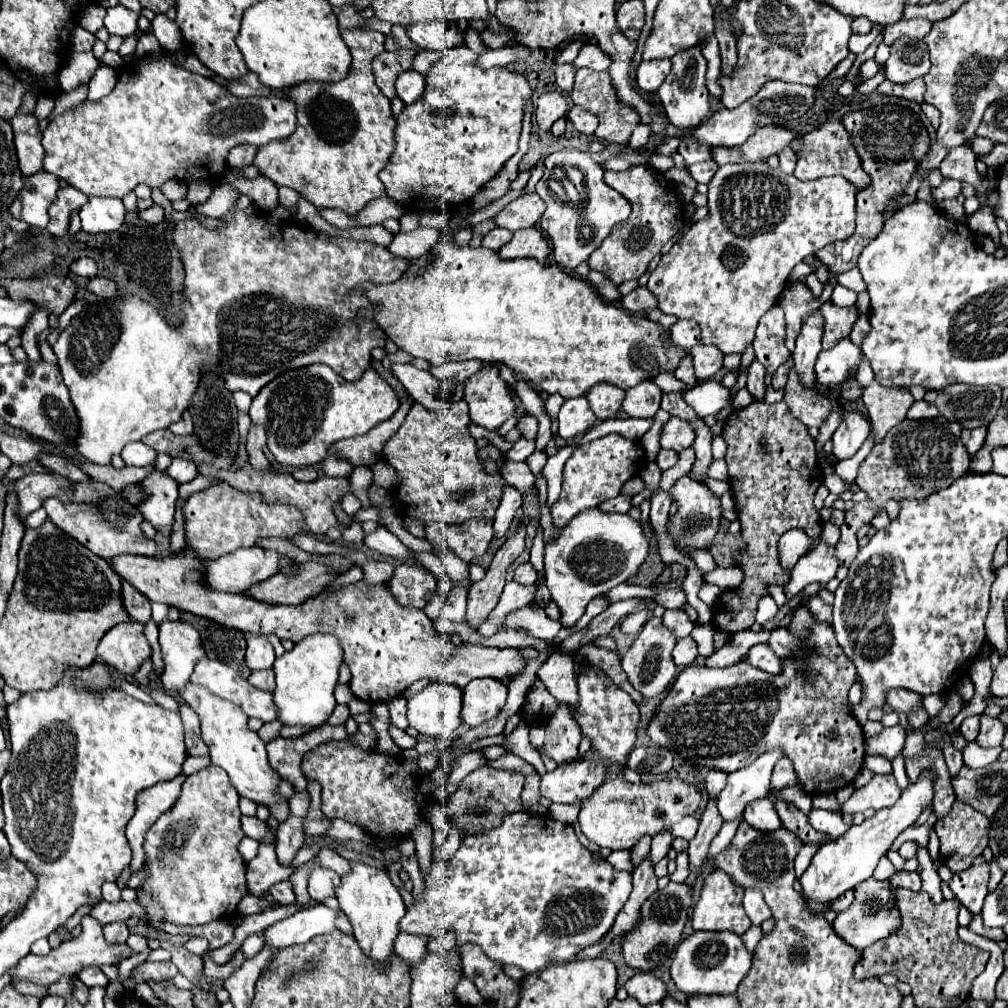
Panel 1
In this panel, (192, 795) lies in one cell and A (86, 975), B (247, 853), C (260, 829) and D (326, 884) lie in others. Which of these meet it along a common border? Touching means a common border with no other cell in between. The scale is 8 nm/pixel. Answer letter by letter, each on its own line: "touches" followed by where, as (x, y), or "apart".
A: apart
B: touches (239, 851)
C: touches (241, 825)
D: apart

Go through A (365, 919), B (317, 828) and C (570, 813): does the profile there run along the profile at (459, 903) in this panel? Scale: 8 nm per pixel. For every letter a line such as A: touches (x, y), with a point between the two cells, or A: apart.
A: touches (401, 920)
B: apart
C: touches (559, 820)

